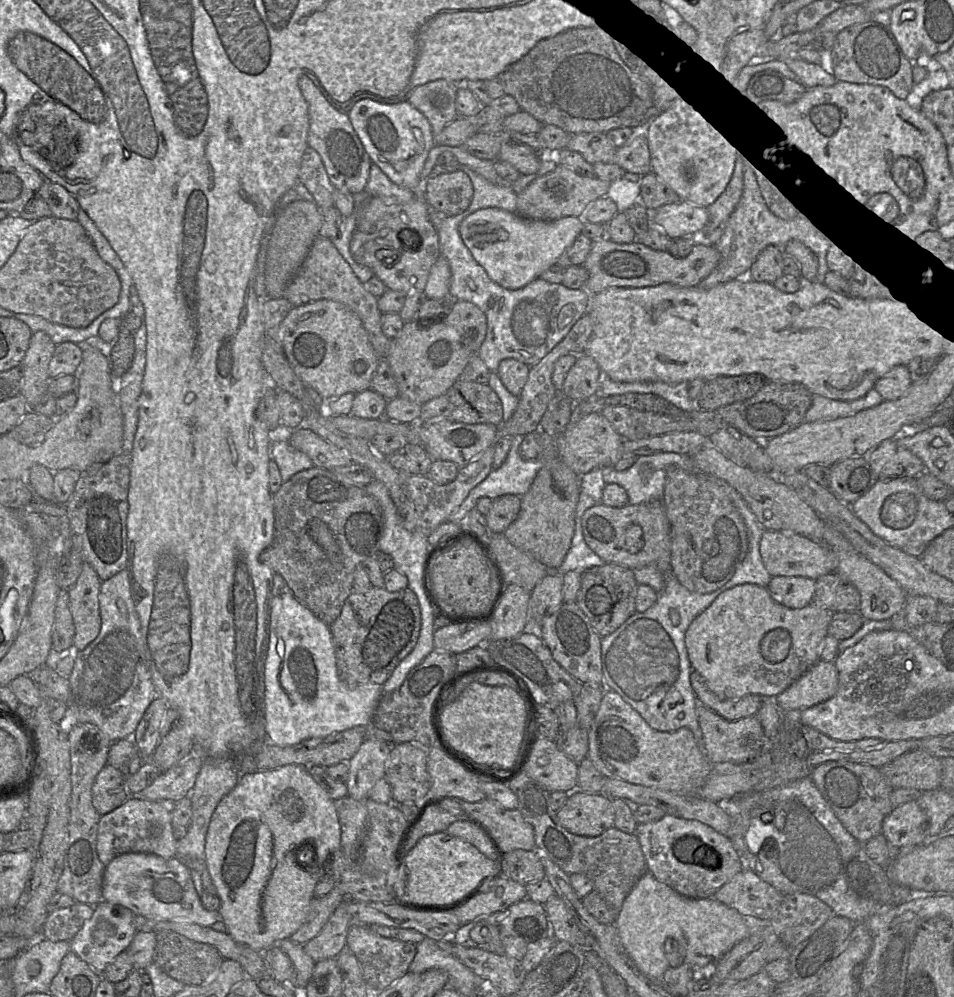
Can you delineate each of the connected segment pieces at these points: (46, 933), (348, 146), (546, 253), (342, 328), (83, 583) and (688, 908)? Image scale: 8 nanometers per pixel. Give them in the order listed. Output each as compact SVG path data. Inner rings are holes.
M76 902L69 907L58 908L48 913L41 937L53 942L71 941L93 913L94 906L81 902Z
M301 76L298 86L308 104L308 146L320 155L334 189L347 191L350 194L361 192L368 181L372 161L355 132L348 114L334 108L308 77Z
M483 208L462 220L459 233L488 277L505 289L516 290L556 264L558 257L581 234L584 222L582 217L574 216L553 221L531 220L500 208Z
M319 300L293 307L280 327L283 352L304 387L313 388L325 401L344 394L357 394L371 388L379 357L371 346L359 317L340 302Z
M83 563L81 573L73 587L68 590L69 607L75 625L73 651L82 651L98 636L101 629L99 609L99 593L101 580L95 570L88 563Z
M647 871L625 898L614 923L624 949L637 969L651 981L660 981L670 967L687 964L696 973L705 973L738 942L770 926L769 920L745 916L713 897L689 898L656 879Z

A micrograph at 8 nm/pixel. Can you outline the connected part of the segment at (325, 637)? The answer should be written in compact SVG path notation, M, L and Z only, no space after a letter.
M284 593L269 600L268 603L268 622L270 615L270 639L269 651L265 661L264 682L264 737L267 738L267 744L273 744L280 747L292 746L311 738L324 738L333 733L341 732L357 726L368 727L372 723L372 715L376 706L383 695L383 687L378 684L364 684L356 688L348 688L343 684L337 673L335 649L329 625L317 618L303 603L301 603L292 593Z

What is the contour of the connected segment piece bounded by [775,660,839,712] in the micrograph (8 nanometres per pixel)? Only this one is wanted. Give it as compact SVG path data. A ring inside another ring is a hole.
M819 660L775 699L781 711L801 711L833 697L839 685L834 662Z

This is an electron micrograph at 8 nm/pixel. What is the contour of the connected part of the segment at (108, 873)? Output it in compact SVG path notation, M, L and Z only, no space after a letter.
M124 853L116 856L105 866L102 883L103 901L120 904L131 909L135 915L143 915L157 920L169 920L178 923L193 923L211 926L221 920L219 911L206 910L194 886L190 870L177 857L164 859L151 853Z

